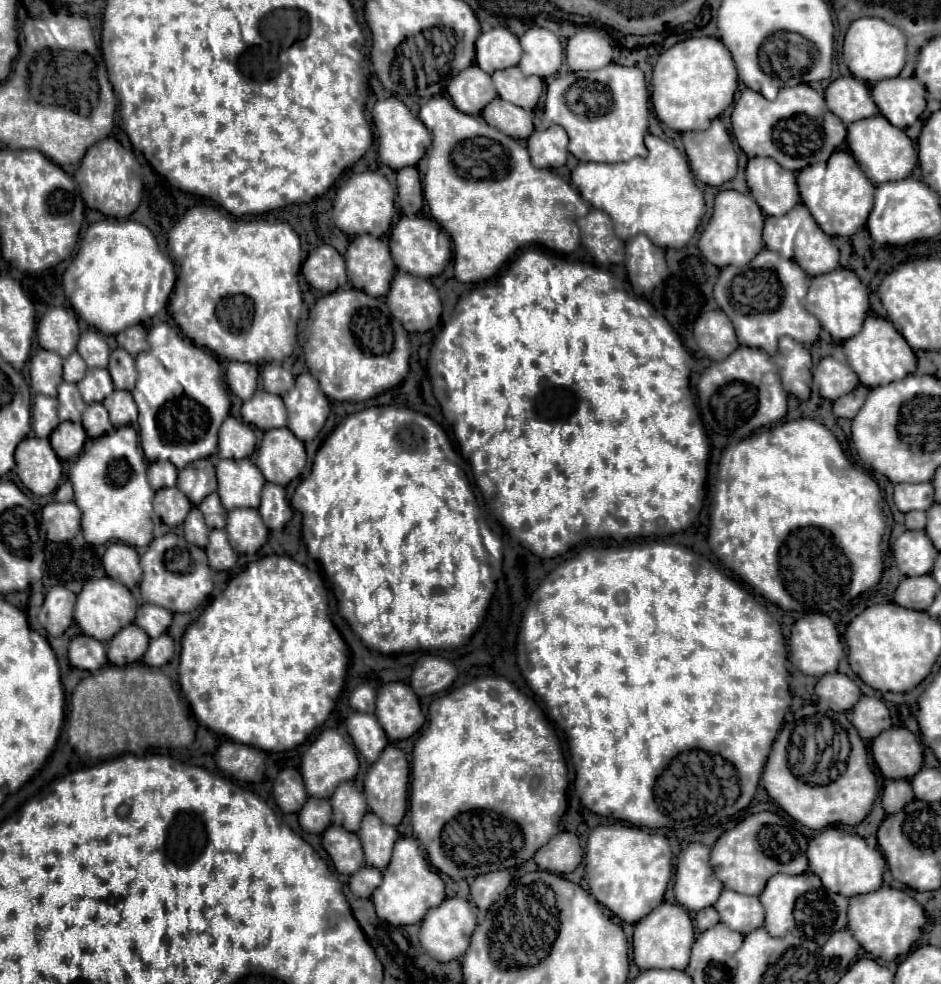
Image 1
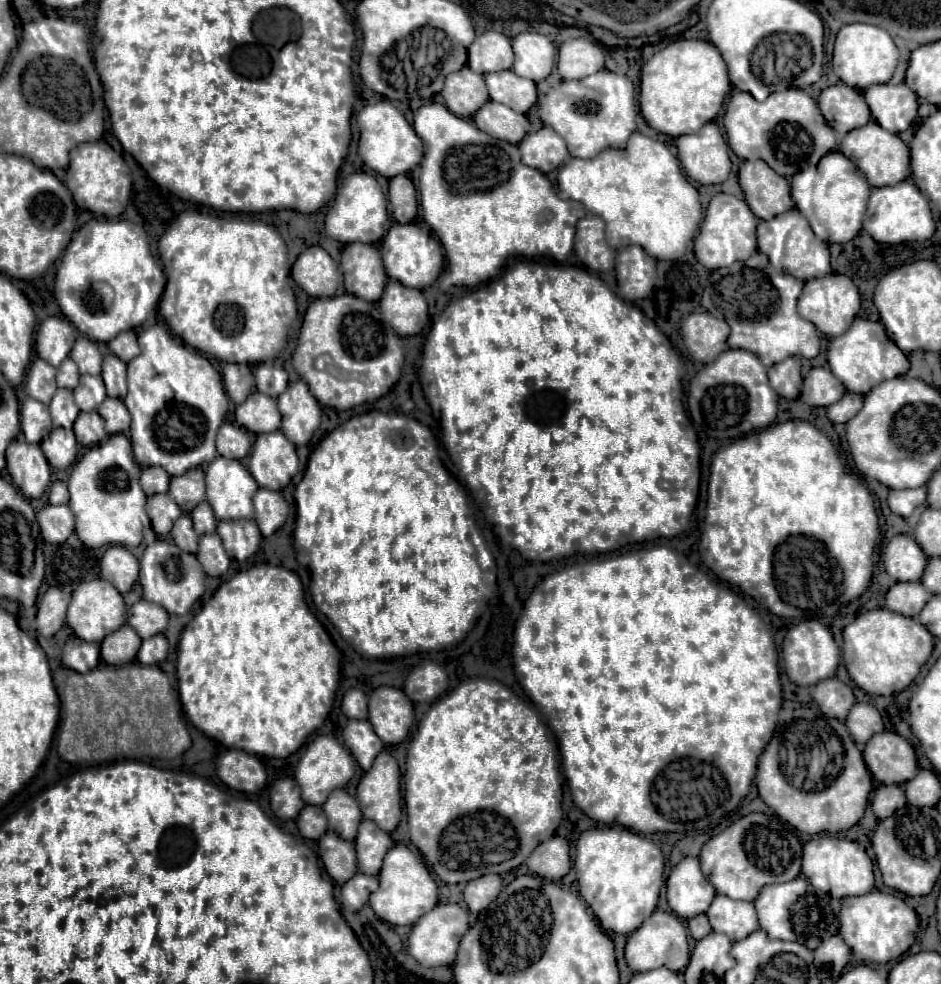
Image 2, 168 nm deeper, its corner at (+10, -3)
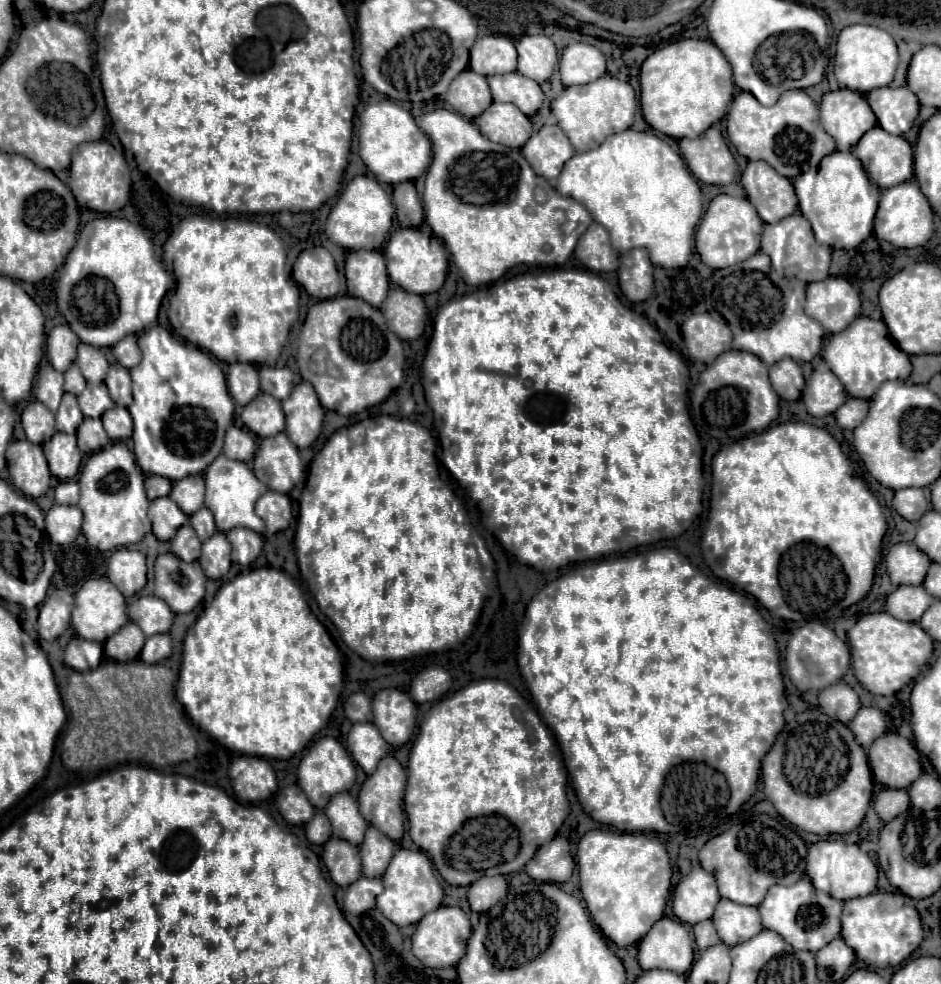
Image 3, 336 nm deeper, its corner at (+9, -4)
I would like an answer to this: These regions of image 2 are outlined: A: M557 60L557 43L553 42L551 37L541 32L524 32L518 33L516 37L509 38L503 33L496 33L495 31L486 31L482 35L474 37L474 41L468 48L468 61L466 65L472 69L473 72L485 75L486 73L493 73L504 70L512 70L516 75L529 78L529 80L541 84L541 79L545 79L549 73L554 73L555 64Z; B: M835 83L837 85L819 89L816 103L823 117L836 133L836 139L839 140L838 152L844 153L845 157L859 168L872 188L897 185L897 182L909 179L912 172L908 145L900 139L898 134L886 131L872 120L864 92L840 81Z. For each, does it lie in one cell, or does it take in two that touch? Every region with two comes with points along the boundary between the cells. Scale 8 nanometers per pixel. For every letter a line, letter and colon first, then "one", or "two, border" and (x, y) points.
A: two, border (511, 39), (513, 53), (512, 69)
B: two, border (872, 121), (853, 128), (839, 141)

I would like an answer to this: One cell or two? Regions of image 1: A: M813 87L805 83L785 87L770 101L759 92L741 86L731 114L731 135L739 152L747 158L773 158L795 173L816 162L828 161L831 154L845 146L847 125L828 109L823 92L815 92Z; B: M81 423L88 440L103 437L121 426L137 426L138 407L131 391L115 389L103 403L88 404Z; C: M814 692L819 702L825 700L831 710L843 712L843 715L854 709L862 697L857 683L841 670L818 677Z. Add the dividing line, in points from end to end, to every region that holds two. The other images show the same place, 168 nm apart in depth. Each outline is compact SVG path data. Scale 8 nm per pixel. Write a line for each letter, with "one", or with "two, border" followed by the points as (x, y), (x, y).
A: one
B: two, border (102, 403), (109, 415), (110, 422), (115, 427)
C: one

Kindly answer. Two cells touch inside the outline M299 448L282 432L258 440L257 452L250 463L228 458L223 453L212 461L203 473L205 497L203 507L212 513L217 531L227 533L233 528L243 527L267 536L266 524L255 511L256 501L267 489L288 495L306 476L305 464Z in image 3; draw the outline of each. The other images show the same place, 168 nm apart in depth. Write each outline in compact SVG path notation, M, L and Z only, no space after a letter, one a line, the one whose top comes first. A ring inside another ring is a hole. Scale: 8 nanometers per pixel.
M285 432L258 440L251 462L254 475L267 489L288 495L306 476L299 451Z
M221 453L207 466L203 478L205 481L203 507L212 513L218 532L227 533L233 528L243 527L267 536L266 524L255 511L256 501L265 494L267 487L258 481L250 463L233 460Z

